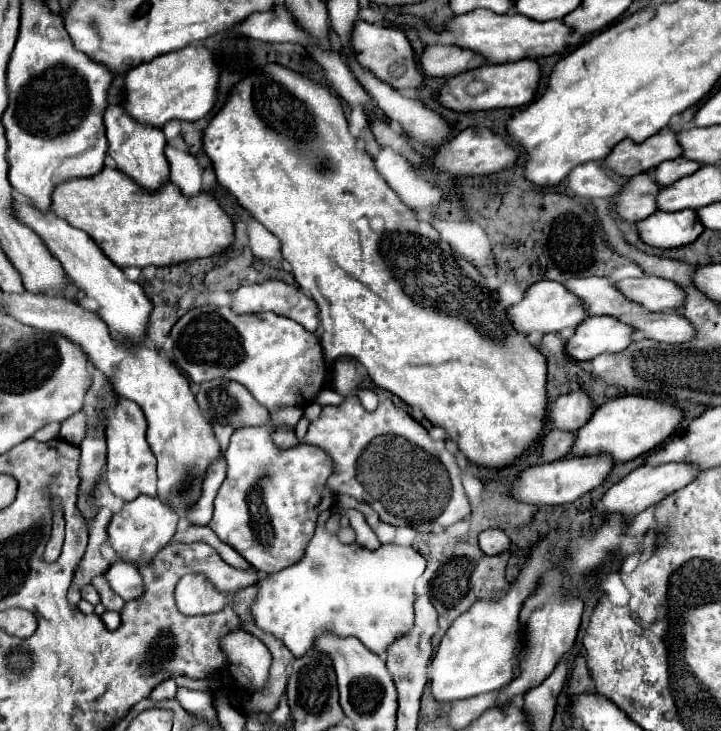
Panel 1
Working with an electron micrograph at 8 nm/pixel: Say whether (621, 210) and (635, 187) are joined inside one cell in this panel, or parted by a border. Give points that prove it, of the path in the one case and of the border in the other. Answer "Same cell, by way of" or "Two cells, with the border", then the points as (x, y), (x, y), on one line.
Same cell, by way of (630, 197)

